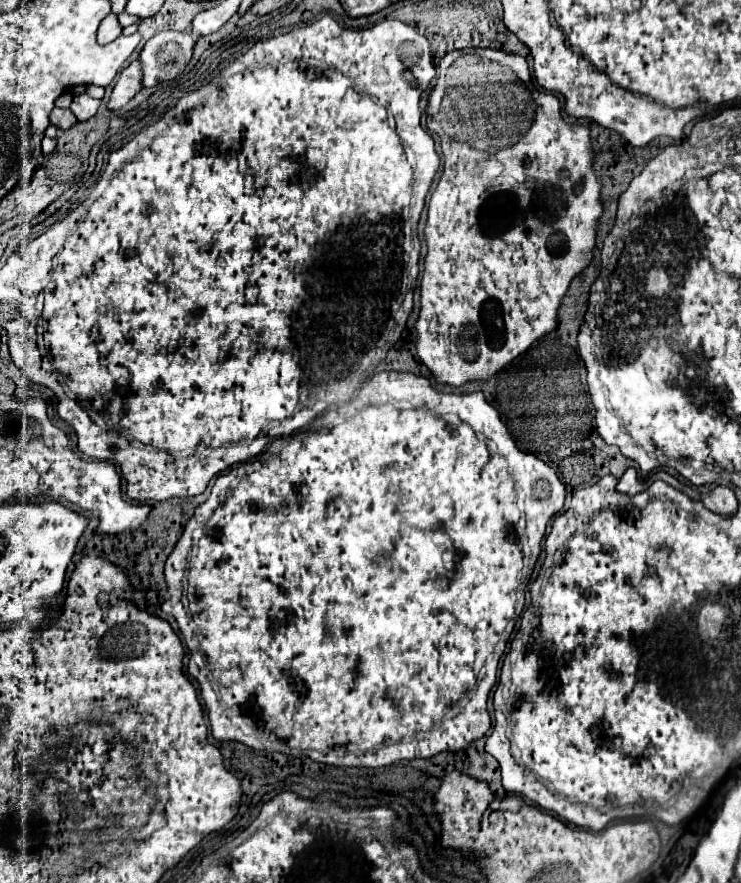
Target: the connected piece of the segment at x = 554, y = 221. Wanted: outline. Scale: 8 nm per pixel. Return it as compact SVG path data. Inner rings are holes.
M461 49L461 51L447 53L441 61L435 62L431 55L431 61L435 65L435 77L429 87L421 93L419 107L421 118L423 114L427 113L427 127L431 129L427 128L427 130L437 134L431 135L431 137L433 137L435 151L439 155L441 165L425 198L424 208L429 209L429 217L427 217L427 225L425 225L425 239L427 239L429 253L425 257L425 271L421 272L419 268L420 273L417 277L421 281L421 297L419 319L415 323L415 329L417 329L415 347L417 347L417 355L431 369L431 373L437 377L439 383L459 387L471 379L487 379L487 377L495 375L509 361L513 361L517 355L521 355L533 341L537 341L539 337L543 337L545 333L549 333L557 327L557 317L553 317L553 309L559 309L571 279L591 263L591 257L593 257L591 251L595 247L595 229L599 225L603 207L601 207L601 197L599 197L601 185L599 185L599 181L593 173L593 165L591 165L595 153L591 149L589 129L581 127L581 125L569 125L561 119L559 99L551 93L543 93L543 91L535 89L535 85L529 79L527 61L523 57L511 55L511 53L505 53L499 49ZM421 103L427 103L427 111L421 110ZM509 199L513 199L513 203L515 203L513 211L511 211Z

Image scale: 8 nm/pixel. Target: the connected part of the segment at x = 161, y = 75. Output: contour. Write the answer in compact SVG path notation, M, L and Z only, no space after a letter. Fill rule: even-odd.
M165 31L151 37L139 55L143 67L141 85L153 87L161 81L171 81L181 75L191 61L193 45L195 37L189 33Z

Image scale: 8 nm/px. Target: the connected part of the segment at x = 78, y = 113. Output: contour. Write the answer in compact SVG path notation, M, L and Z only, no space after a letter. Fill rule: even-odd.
M83 93L83 95L75 95L73 97L73 103L71 103L69 109L77 117L77 121L87 121L87 119L91 119L97 113L99 103L101 101L97 101L97 99L89 97L87 93Z

